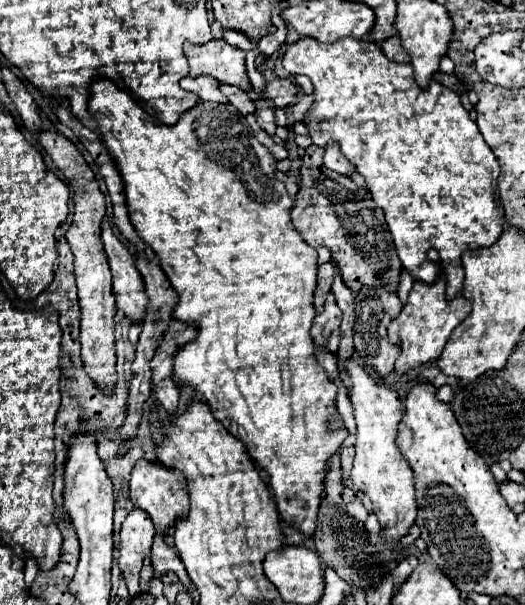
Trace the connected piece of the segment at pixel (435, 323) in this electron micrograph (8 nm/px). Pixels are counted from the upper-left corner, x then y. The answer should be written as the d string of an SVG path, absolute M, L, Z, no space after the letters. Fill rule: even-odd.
M441 271L439 279L435 283L423 283L415 281L413 289L409 293L407 305L403 305L401 313L391 321L389 325L389 339L391 343L399 343L401 353L395 361L397 373L405 373L409 369L415 369L427 361L433 361L443 351L443 345L449 341L451 331L471 313L469 299L459 295L455 299L447 299L445 293L445 275Z

